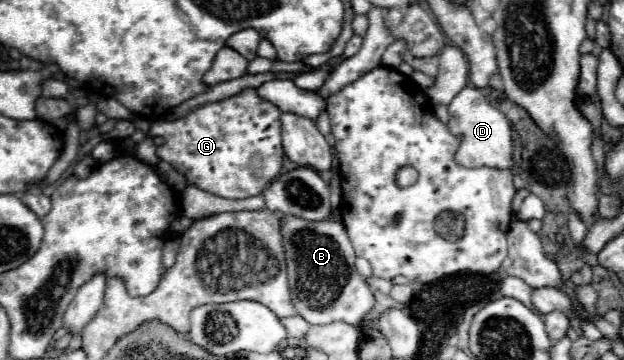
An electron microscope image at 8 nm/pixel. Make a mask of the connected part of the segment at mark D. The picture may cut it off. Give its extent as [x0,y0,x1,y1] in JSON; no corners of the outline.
[449,86,513,170]

